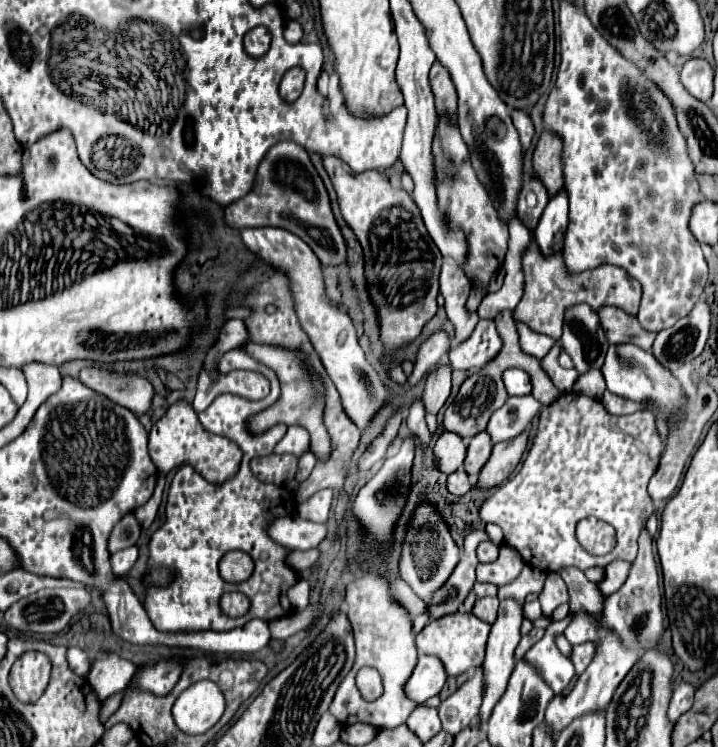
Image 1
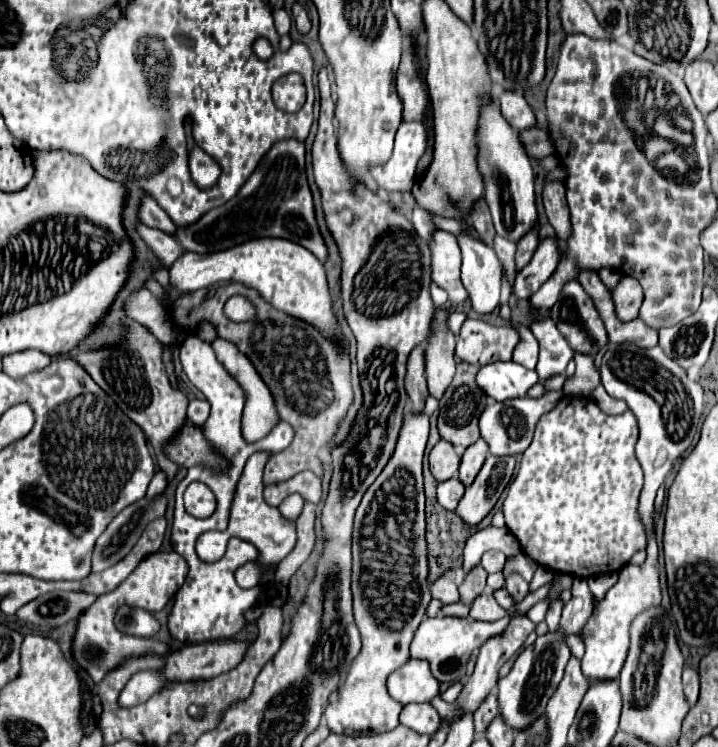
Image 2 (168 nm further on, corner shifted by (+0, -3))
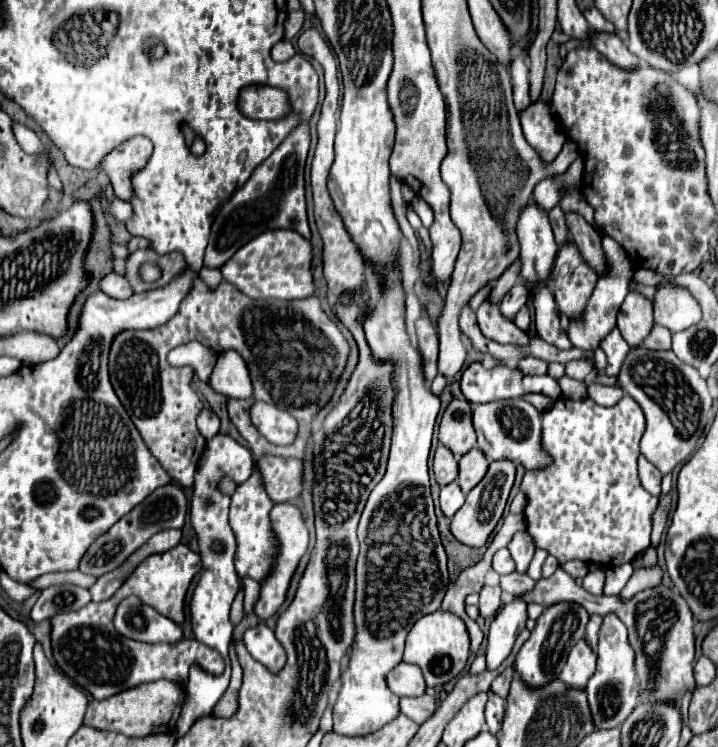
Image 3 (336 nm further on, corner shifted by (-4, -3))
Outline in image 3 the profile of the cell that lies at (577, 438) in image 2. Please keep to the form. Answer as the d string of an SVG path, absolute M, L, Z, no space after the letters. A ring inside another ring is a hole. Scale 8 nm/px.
M624 396L616 406L604 408L594 400L558 398L550 410L542 414L542 448L550 452L550 468L542 472L526 472L520 492L526 496L526 530L536 548L556 556L560 564L568 560L582 560L600 564L602 568L616 568L634 562L648 546L652 532L652 514L658 508L658 498L646 492L638 478L638 442L644 434L644 414L630 396Z

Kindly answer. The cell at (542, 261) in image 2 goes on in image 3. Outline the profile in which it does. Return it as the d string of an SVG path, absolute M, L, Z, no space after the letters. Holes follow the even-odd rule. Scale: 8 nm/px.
M520 280L518 284L514 284L514 288L510 288L510 292L502 298L502 304L500 304L500 310L506 318L514 318L516 312L528 302L528 296L530 296L530 282L528 280Z

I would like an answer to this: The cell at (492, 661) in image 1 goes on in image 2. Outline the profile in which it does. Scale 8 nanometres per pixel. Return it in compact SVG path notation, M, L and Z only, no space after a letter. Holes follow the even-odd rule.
M516 572L506 578L506 588L514 596L516 604L522 602L522 598L526 598L526 594L528 594L528 582L520 574L516 574Z

